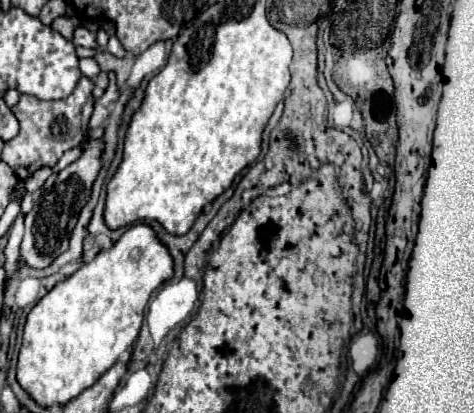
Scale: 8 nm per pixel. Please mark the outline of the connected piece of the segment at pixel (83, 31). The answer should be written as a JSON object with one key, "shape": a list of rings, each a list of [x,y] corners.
{"shape":[[[79,26],[75,30],[75,38],[73,38],[73,44],[75,46],[85,46],[85,48],[93,48],[93,50],[99,50],[99,44],[97,44],[97,38],[91,30],[87,30],[85,26]]]}

